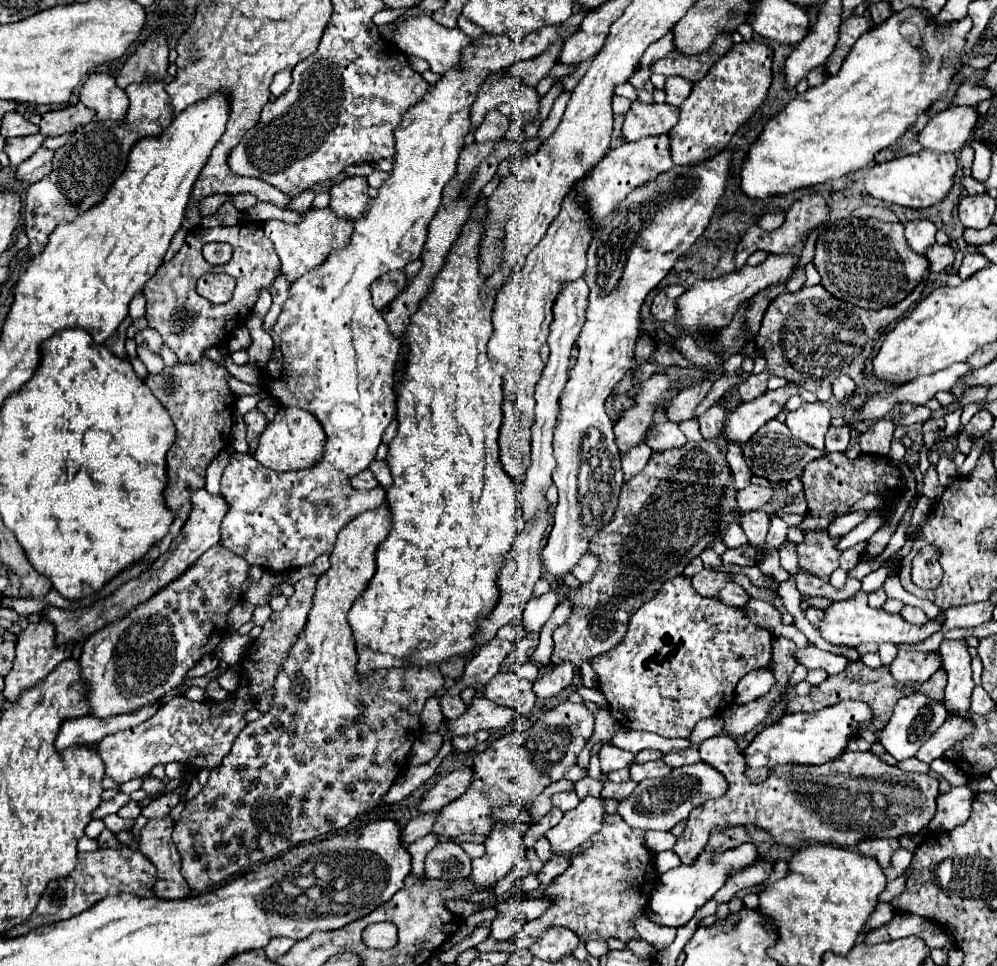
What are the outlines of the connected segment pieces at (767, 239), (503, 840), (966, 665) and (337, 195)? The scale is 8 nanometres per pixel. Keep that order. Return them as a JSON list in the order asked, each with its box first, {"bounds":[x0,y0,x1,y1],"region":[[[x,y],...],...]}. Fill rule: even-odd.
[{"bounds":[735,193,829,269],"region":[[[809,193],[809,195],[805,195],[803,199],[799,199],[799,201],[789,209],[783,227],[779,227],[777,231],[771,231],[771,233],[769,233],[769,231],[759,229],[757,225],[751,225],[751,229],[743,235],[741,243],[737,245],[737,257],[735,257],[737,269],[743,267],[745,261],[747,261],[747,257],[749,257],[751,253],[755,253],[755,251],[759,251],[759,249],[763,249],[763,251],[767,251],[767,253],[801,251],[801,249],[803,249],[803,241],[807,239],[809,229],[813,229],[813,227],[817,227],[819,223],[823,223],[825,217],[827,217],[827,213],[829,213],[829,209],[827,209],[825,199],[823,199],[821,195],[817,195],[817,193]]]},{"bounds":[471,823,527,891],"region":[[[501,823],[491,831],[485,843],[487,853],[481,859],[473,861],[471,881],[477,885],[477,891],[493,889],[497,881],[509,873],[515,861],[525,855],[525,829],[527,827],[523,823]]]},{"bounds":[939,639,975,713],"region":[[[945,639],[941,641],[939,657],[947,673],[943,705],[955,713],[969,711],[969,699],[975,685],[971,679],[971,657],[967,653],[967,643]]]},{"bounds":[329,177,367,219],"region":[[[347,177],[341,183],[331,187],[331,203],[329,207],[337,217],[359,219],[367,207],[367,179],[365,177]]]}]

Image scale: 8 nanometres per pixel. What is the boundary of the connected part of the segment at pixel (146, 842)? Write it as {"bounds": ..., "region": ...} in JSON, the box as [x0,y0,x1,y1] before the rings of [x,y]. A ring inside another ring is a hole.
{"bounds":[139,817,191,899],"region":[[[171,817],[151,819],[141,829],[139,851],[147,855],[157,867],[157,883],[153,893],[163,899],[183,899],[191,893],[187,881],[181,875],[181,857],[171,841],[175,823]]]}

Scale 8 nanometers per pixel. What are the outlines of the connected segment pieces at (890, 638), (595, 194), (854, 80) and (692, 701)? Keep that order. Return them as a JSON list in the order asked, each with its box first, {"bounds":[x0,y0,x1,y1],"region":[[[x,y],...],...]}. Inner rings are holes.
[{"bounds":[819,591,943,647],"region":[[[857,591],[853,597],[845,599],[845,601],[837,601],[831,603],[827,609],[823,609],[825,617],[819,623],[819,633],[825,641],[833,643],[833,645],[849,645],[849,647],[857,647],[859,643],[921,643],[923,639],[931,637],[933,633],[941,631],[943,621],[931,619],[925,625],[911,625],[907,621],[903,621],[899,615],[889,615],[883,609],[871,609],[867,605],[867,593],[865,591]]]},{"bounds":[577,135,673,219],"region":[[[655,135],[655,137],[643,137],[635,143],[623,143],[617,149],[611,149],[595,167],[593,171],[577,181],[577,189],[589,197],[587,207],[597,219],[607,217],[635,187],[647,183],[649,179],[655,179],[663,171],[667,171],[673,165],[671,153],[669,153],[669,135]]]},{"bounds":[741,9,971,199],"region":[[[903,9],[893,13],[885,23],[863,33],[845,57],[837,75],[827,77],[821,85],[797,93],[785,109],[775,113],[749,145],[741,165],[741,191],[749,199],[767,199],[787,195],[791,191],[821,185],[873,163],[877,151],[895,143],[915,119],[927,111],[951,85],[953,73],[959,69],[959,49],[971,31],[971,19],[965,17],[951,25],[935,25],[921,9]]]},{"bounds":[591,575,773,737],"region":[[[677,575],[669,581],[665,581],[665,585],[659,589],[659,593],[647,601],[645,605],[641,605],[641,609],[637,609],[629,621],[629,627],[627,627],[627,633],[621,641],[621,645],[617,645],[617,649],[611,649],[609,653],[603,653],[601,657],[593,657],[591,667],[595,669],[597,673],[597,679],[599,679],[599,689],[601,693],[605,695],[607,703],[609,703],[609,711],[611,715],[615,717],[615,721],[627,729],[639,729],[639,731],[651,731],[651,733],[657,733],[661,737],[689,737],[695,723],[701,721],[701,719],[707,719],[707,717],[715,717],[719,713],[723,713],[731,703],[733,703],[733,693],[735,693],[735,687],[739,683],[741,677],[745,677],[749,671],[753,669],[769,669],[771,665],[771,643],[773,643],[773,635],[763,629],[763,627],[757,627],[755,623],[751,623],[745,613],[737,607],[727,607],[715,599],[705,599],[701,597],[693,587],[691,587],[691,581],[683,575]]]}]

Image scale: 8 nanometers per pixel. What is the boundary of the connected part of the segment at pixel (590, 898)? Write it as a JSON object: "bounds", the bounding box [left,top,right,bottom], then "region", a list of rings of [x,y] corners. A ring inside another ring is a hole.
{"bounds":[513,813,655,949],"region":[[[617,813],[605,815],[601,833],[591,837],[593,845],[581,855],[571,857],[569,869],[547,889],[547,895],[553,899],[551,907],[539,919],[527,921],[513,937],[515,947],[525,949],[527,945],[533,945],[549,927],[555,925],[573,929],[573,933],[577,933],[577,937],[585,943],[591,939],[607,941],[611,937],[625,943],[635,937],[631,921],[645,913],[649,893],[655,883],[653,853],[645,847],[643,837],[645,831],[629,827]],[[637,873],[649,873],[649,877],[639,881]]]}

